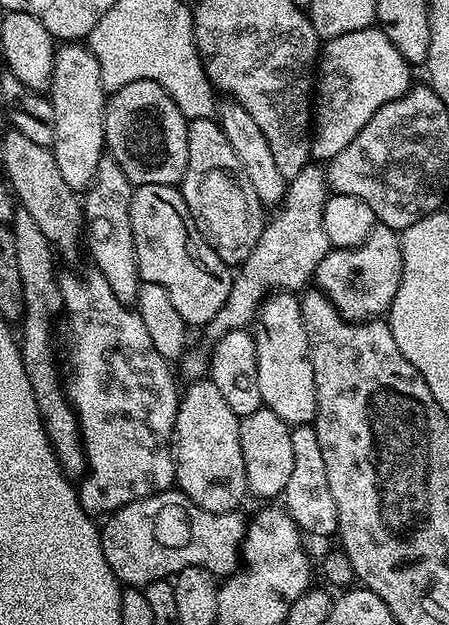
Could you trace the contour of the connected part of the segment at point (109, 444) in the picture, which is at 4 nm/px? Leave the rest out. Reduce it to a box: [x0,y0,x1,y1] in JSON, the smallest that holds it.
[59,269,182,517]

